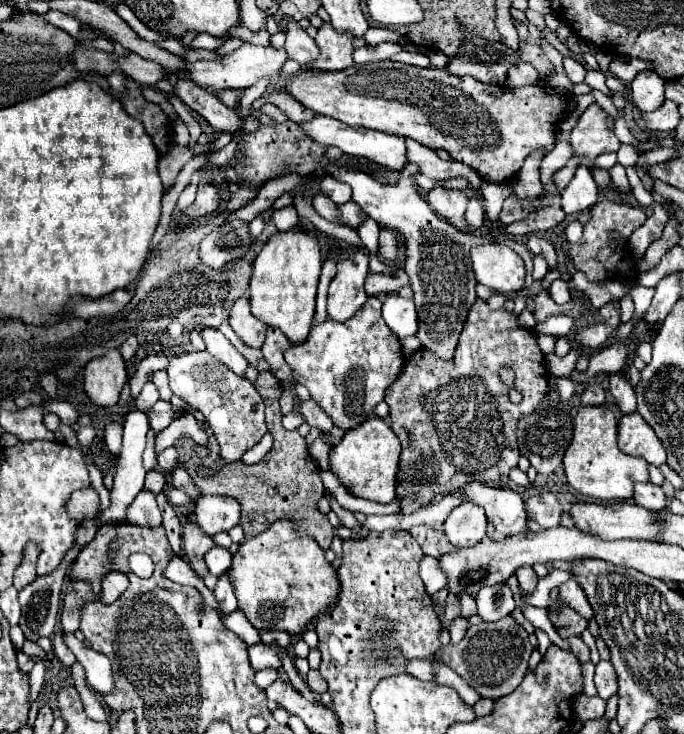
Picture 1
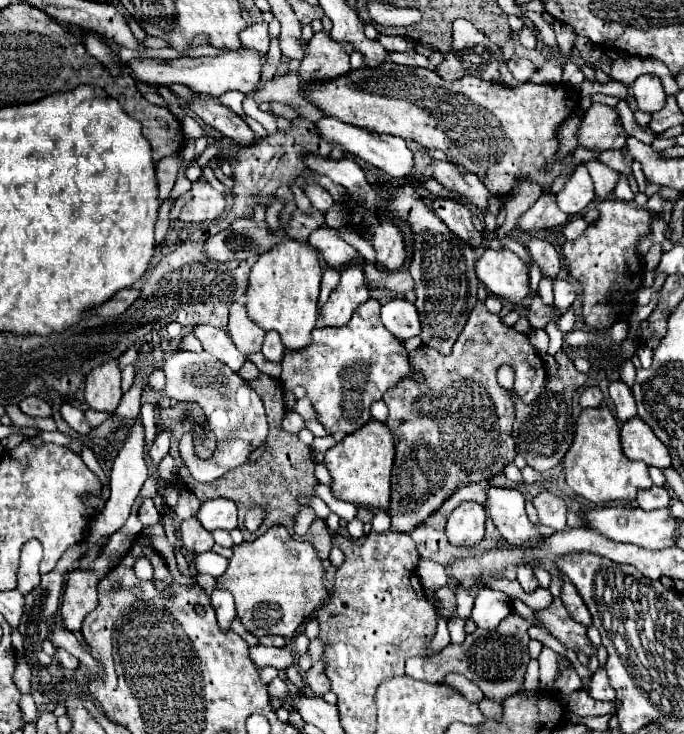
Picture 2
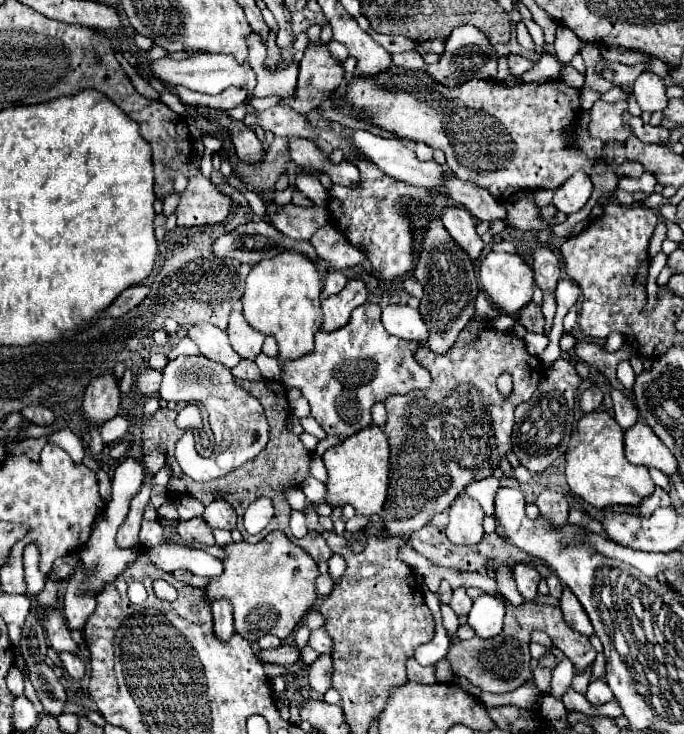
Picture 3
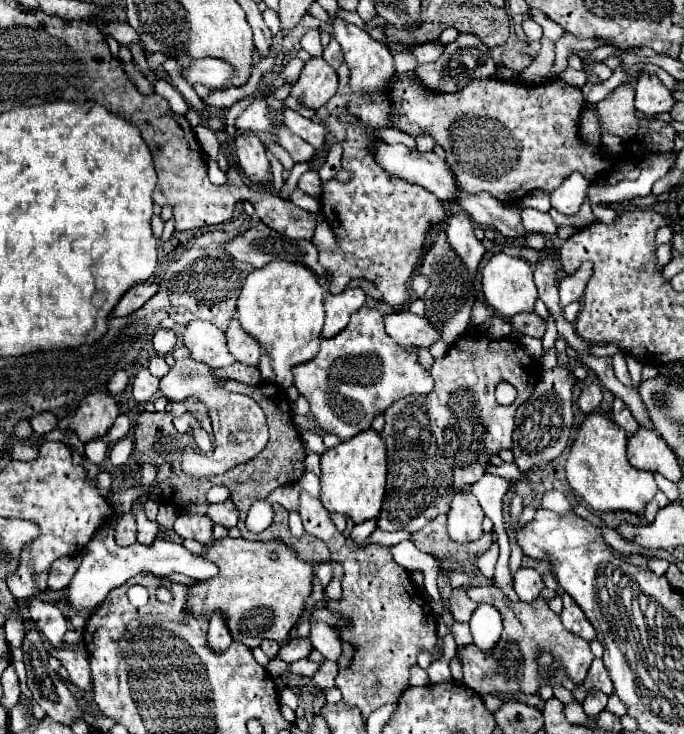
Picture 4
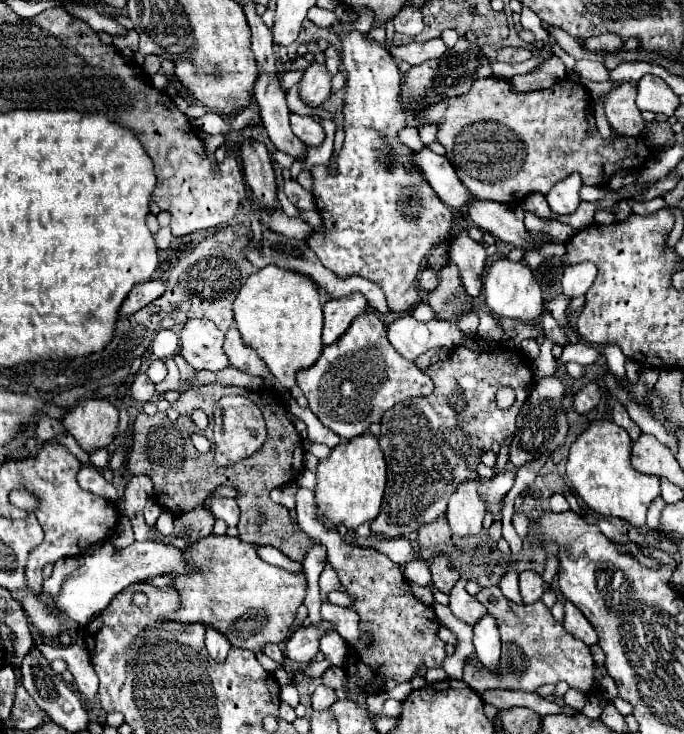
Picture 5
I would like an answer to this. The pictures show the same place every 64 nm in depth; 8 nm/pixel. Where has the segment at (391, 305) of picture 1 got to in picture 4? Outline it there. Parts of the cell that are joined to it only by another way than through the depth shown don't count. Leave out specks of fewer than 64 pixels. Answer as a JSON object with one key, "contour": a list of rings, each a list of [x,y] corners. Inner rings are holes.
{"contour":[[[410,310],[390,314],[384,318],[384,322],[386,334],[402,348],[430,348],[434,342],[438,342],[438,328]]]}

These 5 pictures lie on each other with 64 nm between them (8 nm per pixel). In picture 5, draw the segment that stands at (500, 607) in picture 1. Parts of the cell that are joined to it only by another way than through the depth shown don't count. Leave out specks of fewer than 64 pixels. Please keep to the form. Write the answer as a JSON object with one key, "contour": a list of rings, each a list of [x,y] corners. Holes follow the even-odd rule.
{"contour":[[[486,614],[476,626],[474,626],[474,646],[478,660],[494,674],[500,674],[500,634],[498,626],[492,614]]]}

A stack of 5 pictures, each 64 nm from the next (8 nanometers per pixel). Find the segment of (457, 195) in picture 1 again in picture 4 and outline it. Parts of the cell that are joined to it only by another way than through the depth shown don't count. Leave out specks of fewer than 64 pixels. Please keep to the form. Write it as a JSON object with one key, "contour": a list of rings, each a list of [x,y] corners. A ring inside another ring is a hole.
{"contour":[[[464,212],[452,214],[446,222],[446,236],[448,236],[450,248],[458,254],[458,258],[462,258],[462,262],[470,270],[470,282],[474,284],[478,264],[484,258],[486,250],[482,242],[474,236],[472,220]]]}

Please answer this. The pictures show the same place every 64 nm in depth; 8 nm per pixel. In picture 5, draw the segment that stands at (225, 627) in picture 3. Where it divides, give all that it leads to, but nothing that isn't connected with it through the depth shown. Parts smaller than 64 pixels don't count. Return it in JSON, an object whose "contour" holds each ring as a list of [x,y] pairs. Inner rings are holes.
{"contour":[[[206,630],[206,652],[210,654],[210,658],[224,662],[226,654],[230,650],[230,642],[226,638],[222,638],[222,634],[218,630]]]}

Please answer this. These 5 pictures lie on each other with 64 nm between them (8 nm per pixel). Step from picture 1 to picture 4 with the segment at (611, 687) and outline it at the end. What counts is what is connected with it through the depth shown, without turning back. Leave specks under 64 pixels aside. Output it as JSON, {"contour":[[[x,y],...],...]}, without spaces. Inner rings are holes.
{"contour":[[[590,690],[588,692],[588,696],[586,696],[586,700],[584,700],[584,712],[586,712],[586,716],[598,716],[604,708],[606,708],[606,702],[608,702],[608,696],[604,694],[604,692],[600,692],[600,690]]]}

